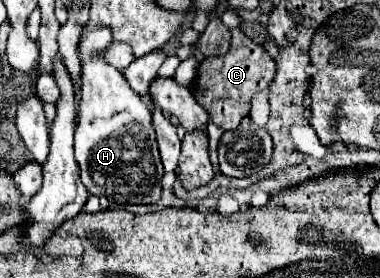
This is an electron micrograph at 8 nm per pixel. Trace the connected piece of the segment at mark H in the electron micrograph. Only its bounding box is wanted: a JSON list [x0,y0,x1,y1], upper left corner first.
[75,27,163,213]

